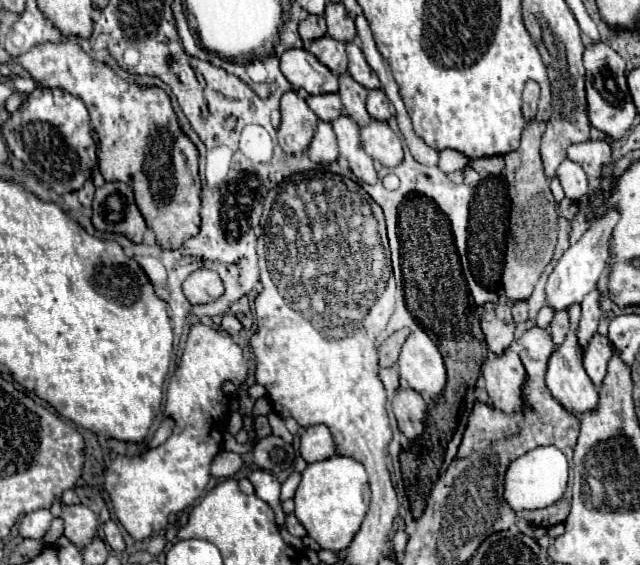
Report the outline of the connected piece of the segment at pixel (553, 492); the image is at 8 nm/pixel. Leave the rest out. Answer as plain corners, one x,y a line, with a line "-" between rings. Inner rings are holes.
536,447
522,457
518,457
506,471
504,497
514,511
520,509
542,509
556,503
566,491
568,481
568,461
556,447

